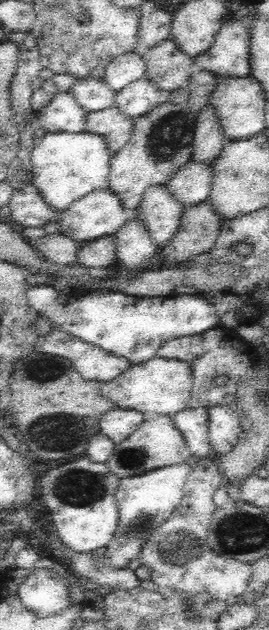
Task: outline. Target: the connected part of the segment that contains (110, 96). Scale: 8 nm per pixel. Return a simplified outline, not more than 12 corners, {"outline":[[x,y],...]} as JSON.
{"outline":[[77,78],[69,91],[87,113],[115,105],[104,79]]}

